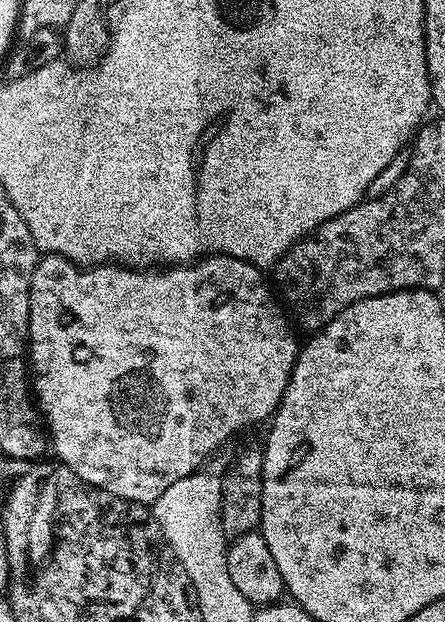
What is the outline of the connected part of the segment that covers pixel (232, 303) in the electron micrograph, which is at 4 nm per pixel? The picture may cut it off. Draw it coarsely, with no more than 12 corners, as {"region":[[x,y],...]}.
{"region":[[80,267],[29,293],[58,462],[153,505],[270,420],[264,272]]}

